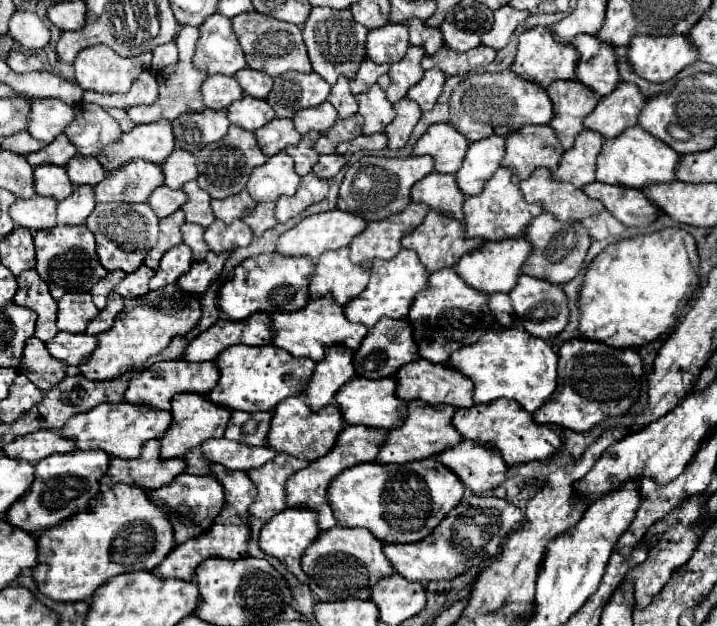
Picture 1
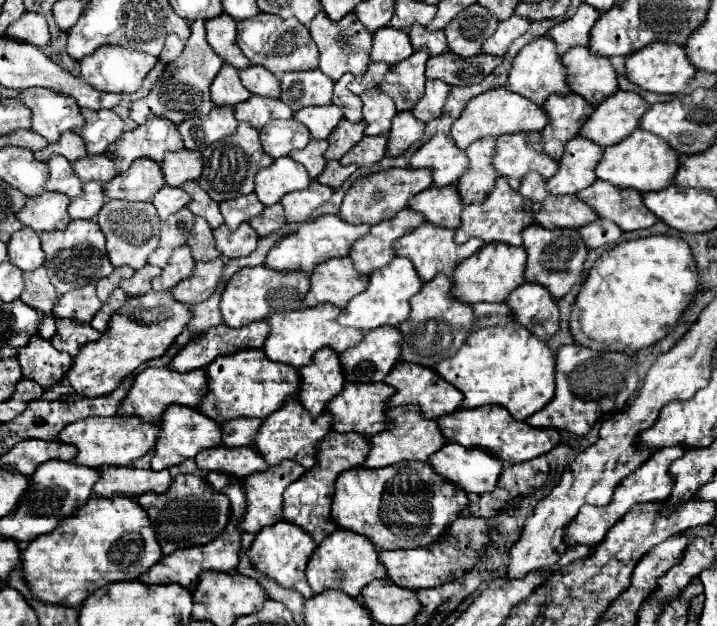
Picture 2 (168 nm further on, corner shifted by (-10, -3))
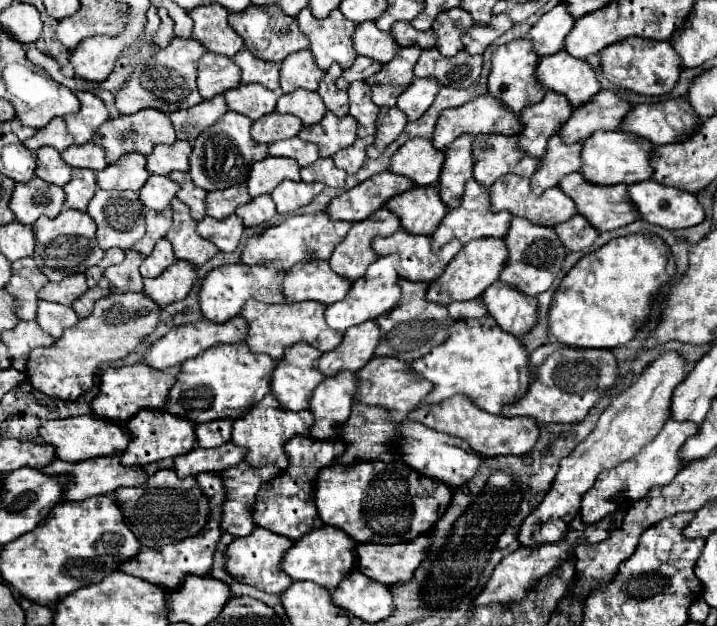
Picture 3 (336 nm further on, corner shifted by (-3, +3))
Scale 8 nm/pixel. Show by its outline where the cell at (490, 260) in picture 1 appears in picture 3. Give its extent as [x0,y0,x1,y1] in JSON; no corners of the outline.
[425,238,507,304]

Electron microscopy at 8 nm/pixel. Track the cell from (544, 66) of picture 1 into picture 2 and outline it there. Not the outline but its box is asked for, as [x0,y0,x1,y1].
[508,36,570,104]

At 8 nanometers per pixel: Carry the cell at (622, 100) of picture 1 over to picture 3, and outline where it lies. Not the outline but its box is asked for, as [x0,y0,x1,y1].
[559,90,629,144]

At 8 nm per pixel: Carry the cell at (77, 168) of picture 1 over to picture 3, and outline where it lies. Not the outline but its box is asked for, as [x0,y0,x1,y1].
[61,142,107,170]

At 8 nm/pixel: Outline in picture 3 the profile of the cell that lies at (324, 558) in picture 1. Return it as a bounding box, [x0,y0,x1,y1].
[283,526,355,590]

